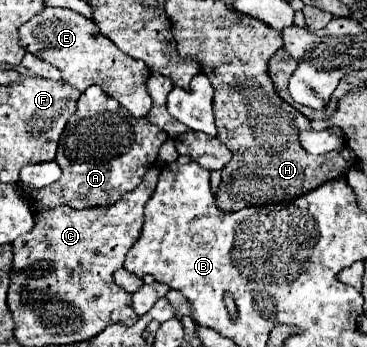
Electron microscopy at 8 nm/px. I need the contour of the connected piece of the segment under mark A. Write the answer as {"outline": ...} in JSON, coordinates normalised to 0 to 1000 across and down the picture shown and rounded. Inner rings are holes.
{"outline":[[[248,248],[210,288],[210,317],[188,340],[188,352],[166,386],[166,490],[172,490],[166,519],[117,548],[101,548],[95,559],[79,559],[79,548],[68,548],[68,542],[63,542],[63,553],[79,565],[84,588],[117,594],[117,599],[150,599],[161,588],[183,588],[204,605],[226,605],[226,599],[308,588],[341,553],[357,553],[384,530],[395,496],[422,473],[433,421],[450,403],[455,403],[450,375],[411,357],[401,340],[357,340],[357,329],[324,294],[313,294],[302,277],[292,277],[270,248]]]}

